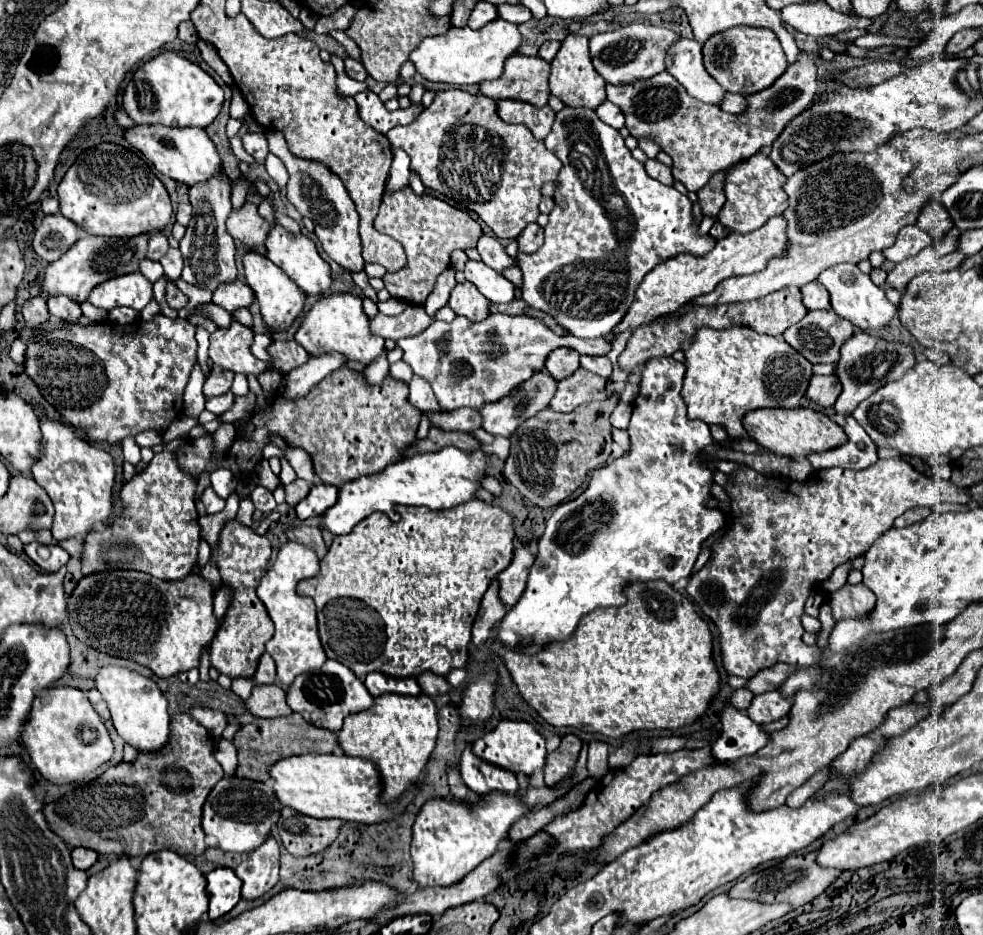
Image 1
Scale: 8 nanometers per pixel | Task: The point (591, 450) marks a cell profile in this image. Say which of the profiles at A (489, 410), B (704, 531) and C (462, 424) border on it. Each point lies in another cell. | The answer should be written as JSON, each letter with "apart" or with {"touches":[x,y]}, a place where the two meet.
{"A":{"touches":[526,420]},"B":{"touches":[598,467]},"C":"apart"}

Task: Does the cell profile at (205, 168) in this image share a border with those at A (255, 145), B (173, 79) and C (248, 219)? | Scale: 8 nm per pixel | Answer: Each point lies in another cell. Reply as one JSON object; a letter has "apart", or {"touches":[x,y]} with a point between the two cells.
{"A":"apart","B":{"touches":[172,126]},"C":"apart"}

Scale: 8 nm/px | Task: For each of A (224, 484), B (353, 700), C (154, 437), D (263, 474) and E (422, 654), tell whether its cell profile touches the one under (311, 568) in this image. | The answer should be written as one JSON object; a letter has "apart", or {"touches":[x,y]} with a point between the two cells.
{"A":"apart","B":{"touches":[305,672]},"C":"apart","D":"apart","E":{"touches":[315,607]}}

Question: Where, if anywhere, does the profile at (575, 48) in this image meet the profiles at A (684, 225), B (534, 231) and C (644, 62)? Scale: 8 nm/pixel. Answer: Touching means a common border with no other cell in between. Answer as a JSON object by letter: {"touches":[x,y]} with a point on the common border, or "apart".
{"A":{"touches":[581,107]},"B":"apart","C":{"touches":[592,63]}}

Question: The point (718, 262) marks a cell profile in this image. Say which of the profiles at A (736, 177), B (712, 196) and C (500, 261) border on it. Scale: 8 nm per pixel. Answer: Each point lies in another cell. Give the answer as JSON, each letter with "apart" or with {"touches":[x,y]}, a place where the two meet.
{"A":{"touches":[757,227]},"B":"apart","C":"apart"}

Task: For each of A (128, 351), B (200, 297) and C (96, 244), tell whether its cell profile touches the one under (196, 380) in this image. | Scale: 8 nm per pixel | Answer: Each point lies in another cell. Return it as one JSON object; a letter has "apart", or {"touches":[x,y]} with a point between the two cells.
{"A":{"touches":[185,387]},"B":"apart","C":"apart"}

